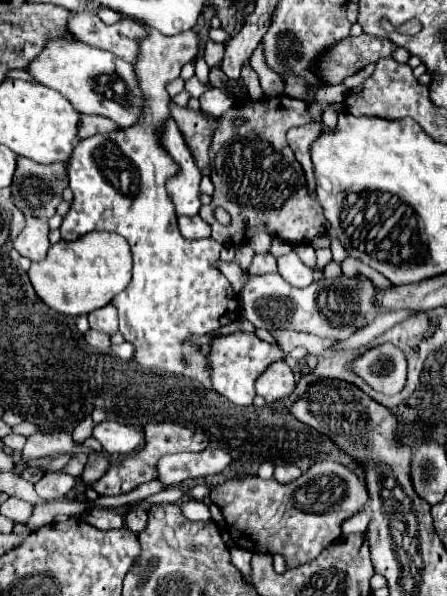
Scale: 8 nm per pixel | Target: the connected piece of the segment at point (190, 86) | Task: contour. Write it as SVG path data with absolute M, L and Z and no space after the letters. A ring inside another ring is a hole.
M191 77L189 81L185 81L185 91L187 91L191 97L197 97L197 99L199 99L207 89L209 89L209 87L201 85L197 77Z

